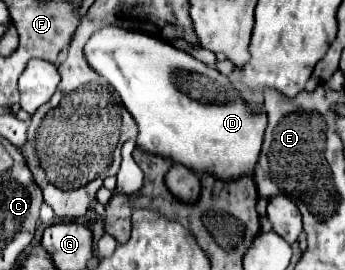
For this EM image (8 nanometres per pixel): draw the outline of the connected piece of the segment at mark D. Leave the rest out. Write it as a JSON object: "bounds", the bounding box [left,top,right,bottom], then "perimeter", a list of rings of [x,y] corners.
{"bounds":[87,26,265,178],"perimeter":[[[115,26],[97,30],[87,42],[87,62],[121,96],[125,108],[139,126],[137,146],[153,154],[165,154],[215,178],[253,174],[265,136],[265,110],[247,106],[229,78],[199,62],[173,44]]]}

